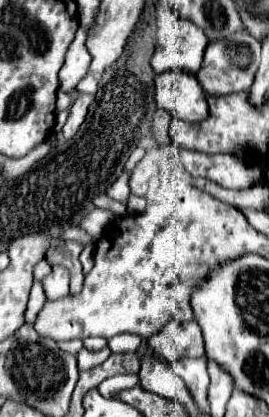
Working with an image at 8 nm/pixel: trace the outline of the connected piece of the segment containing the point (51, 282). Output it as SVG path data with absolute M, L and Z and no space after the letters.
M52 267L52 273L42 281L48 299L62 299L70 291L70 277L64 267Z

